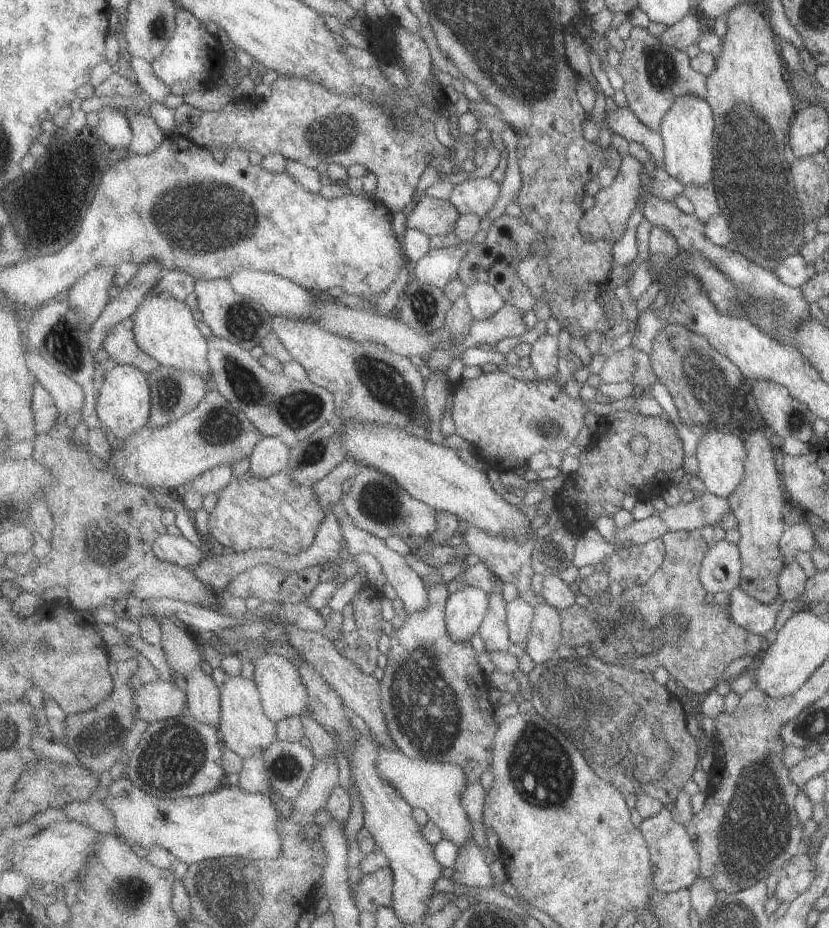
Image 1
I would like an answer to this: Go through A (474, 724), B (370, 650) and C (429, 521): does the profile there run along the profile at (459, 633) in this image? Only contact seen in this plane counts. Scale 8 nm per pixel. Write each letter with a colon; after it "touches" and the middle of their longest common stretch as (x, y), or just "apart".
A: touches (446, 626)
B: apart
C: apart

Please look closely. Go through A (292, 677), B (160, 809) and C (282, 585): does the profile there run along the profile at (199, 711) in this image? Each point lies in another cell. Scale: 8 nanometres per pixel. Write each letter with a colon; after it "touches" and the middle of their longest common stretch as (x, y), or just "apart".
A: apart
B: apart
C: apart

